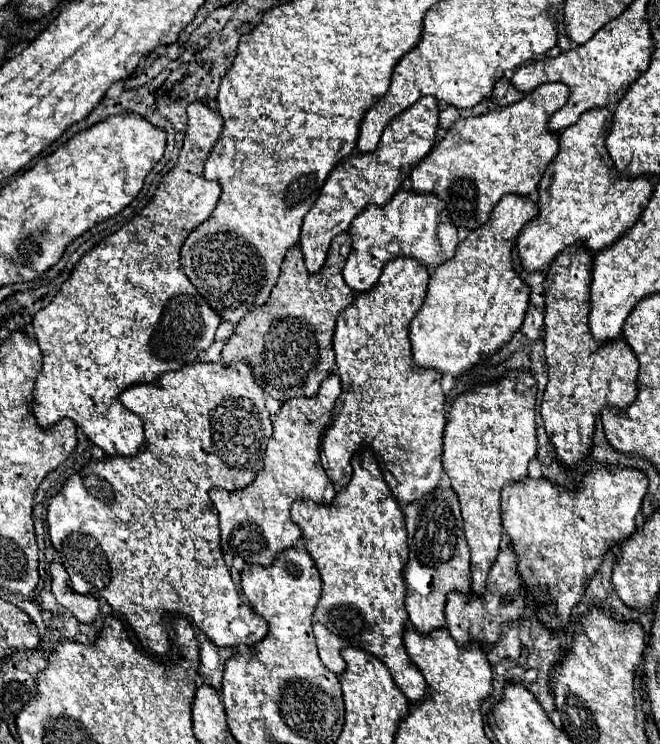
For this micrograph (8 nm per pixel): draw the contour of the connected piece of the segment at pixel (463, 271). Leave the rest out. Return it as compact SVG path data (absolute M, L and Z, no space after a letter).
M504 195L490 213L490 219L476 231L470 231L468 237L456 247L454 257L438 265L436 271L432 271L426 299L410 323L412 355L420 367L438 369L454 377L462 375L462 371L468 371L488 355L496 353L520 329L528 309L530 287L514 271L512 245L516 243L516 237L520 235L524 225L532 221L536 215L538 203L532 201L530 197Z

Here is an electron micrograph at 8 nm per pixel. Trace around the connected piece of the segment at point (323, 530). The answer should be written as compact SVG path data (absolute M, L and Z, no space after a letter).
M360 447L352 457L352 479L346 487L342 487L330 505L318 505L308 499L296 499L292 503L292 519L300 525L304 547L316 561L316 567L322 577L322 595L312 615L312 627L318 643L318 653L322 663L336 675L344 671L344 659L340 651L344 647L358 647L372 655L376 655L384 665L390 667L390 673L400 687L400 691L408 697L410 703L424 699L426 679L412 663L406 653L403 635L408 623L408 615L404 611L404 563L408 561L409 548L407 531L402 509L398 507L390 487L382 479L382 471L374 453L368 447Z

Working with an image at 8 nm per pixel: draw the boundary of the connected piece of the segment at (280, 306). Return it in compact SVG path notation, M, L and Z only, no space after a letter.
M340 233L332 239L326 263L318 273L308 273L298 245L290 247L282 263L282 273L270 299L244 315L234 327L234 333L222 349L222 363L250 363L264 391L278 401L292 397L312 397L320 383L334 371L332 335L338 311L354 301L354 291L346 285L342 269L350 253L350 233Z

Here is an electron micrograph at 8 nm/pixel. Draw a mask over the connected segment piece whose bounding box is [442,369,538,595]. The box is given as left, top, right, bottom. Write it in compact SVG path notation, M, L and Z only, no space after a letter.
M516 369L498 381L476 385L462 393L450 409L444 431L442 465L460 499L466 543L472 557L472 591L478 595L484 593L488 571L500 551L500 489L528 475L528 463L538 449L534 423L536 393L532 373L528 369Z

